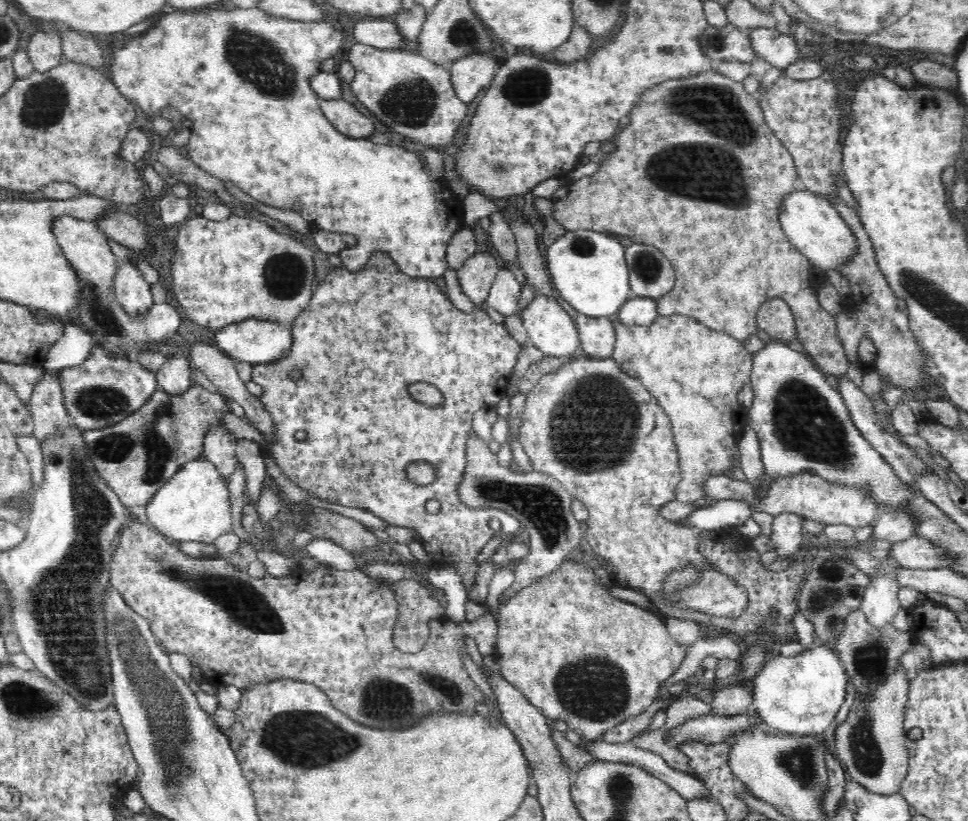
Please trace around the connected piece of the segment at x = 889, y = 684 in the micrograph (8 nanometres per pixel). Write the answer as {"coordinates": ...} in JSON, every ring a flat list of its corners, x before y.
{"coordinates":[[896,666,894,674,886,678,870,698,862,698,851,706,846,720,834,731,832,753,846,774,870,792,880,795,900,793,902,782,907,776,909,756,903,720,908,696,908,680]]}

